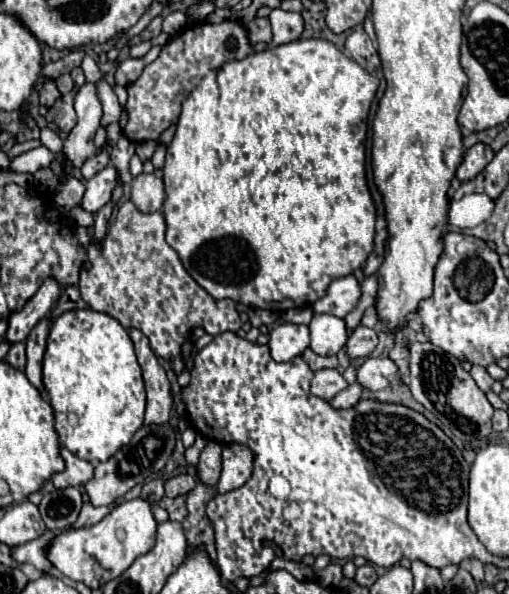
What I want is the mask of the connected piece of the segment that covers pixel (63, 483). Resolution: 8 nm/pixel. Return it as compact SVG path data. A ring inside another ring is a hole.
M62 448L62 458L66 462L66 470L56 474L52 478L52 484L56 488L68 488L68 486L84 486L92 476L94 476L94 466L88 460L78 458L70 450Z

